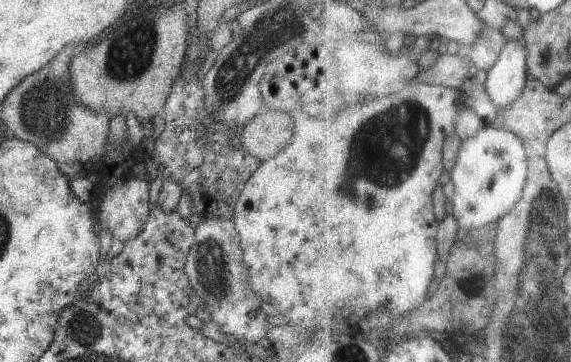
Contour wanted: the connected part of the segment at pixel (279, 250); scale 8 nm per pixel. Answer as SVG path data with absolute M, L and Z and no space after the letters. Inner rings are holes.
M418 82L397 94L378 98L366 105L353 104L337 108L334 115L313 116L301 111L294 112L295 132L290 143L273 158L263 161L246 182L242 195L233 211L233 222L240 236L240 247L243 251L243 264L249 273L249 285L260 295L264 303L280 307L280 315L286 315L298 329L308 331L326 331L336 333L352 331L360 333L360 323L370 313L376 314L382 307L392 314L396 320L406 316L416 307L422 307L428 301L430 287L436 282L436 263L439 255L439 231L442 222L435 212L435 193L438 186L443 185L444 143L455 133L458 114L467 106L468 98L463 91L442 86L440 84L423 84ZM342 307L350 307L350 311L340 311Z

